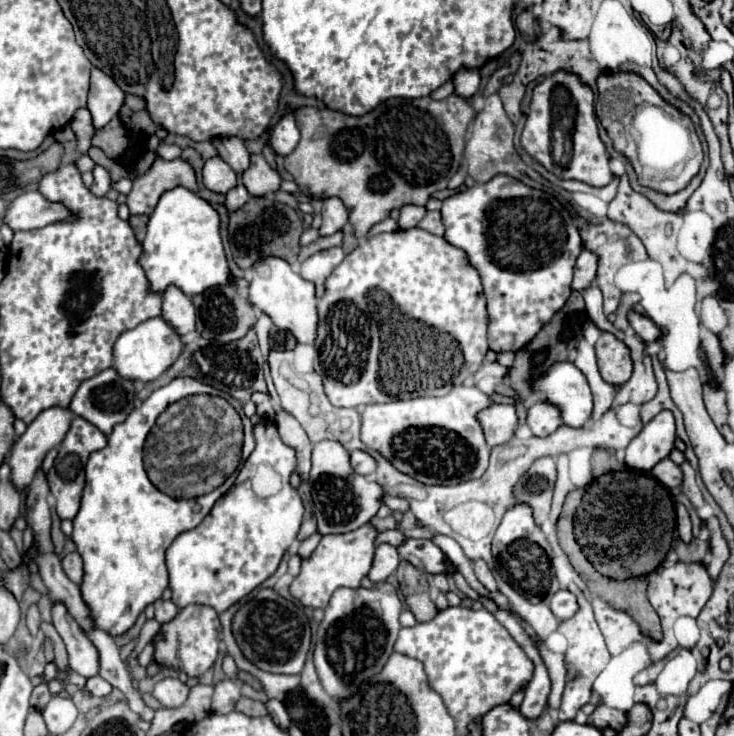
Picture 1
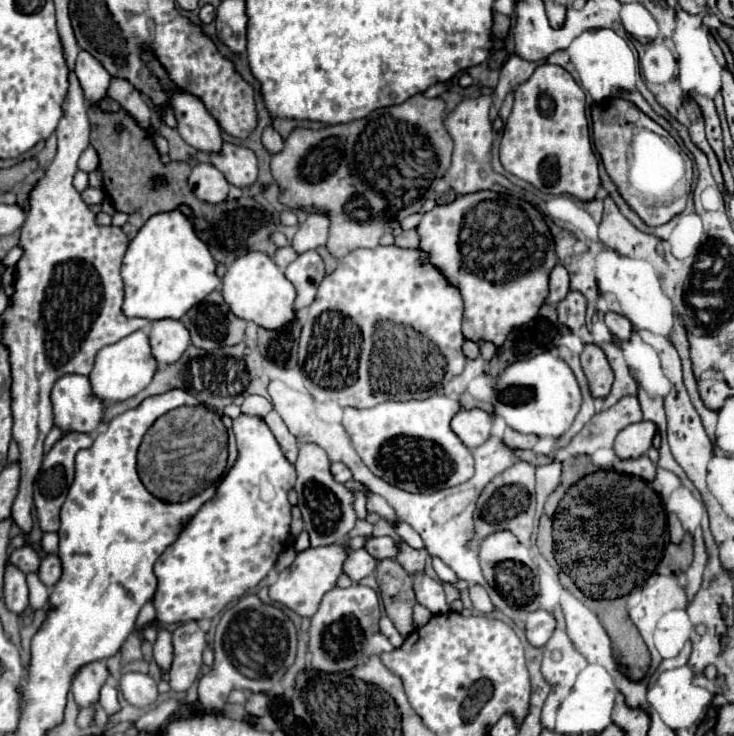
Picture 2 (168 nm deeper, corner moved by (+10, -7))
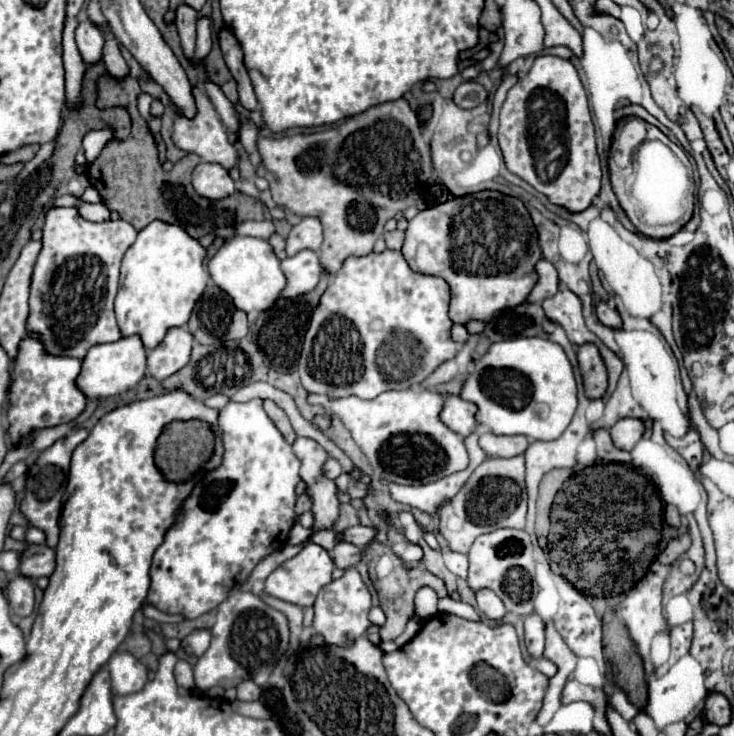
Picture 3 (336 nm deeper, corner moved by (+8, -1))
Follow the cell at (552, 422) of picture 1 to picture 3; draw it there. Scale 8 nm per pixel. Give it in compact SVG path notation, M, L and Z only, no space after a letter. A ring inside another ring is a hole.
M483 433L479 437L479 447L487 453L487 457L515 457L525 453L529 441L523 435L503 435L495 437L493 433Z

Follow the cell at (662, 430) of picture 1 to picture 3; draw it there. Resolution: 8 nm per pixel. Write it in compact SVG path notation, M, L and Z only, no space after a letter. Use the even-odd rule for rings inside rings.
M623 419L623 421L617 421L609 429L613 445L623 451L631 451L633 445L641 439L643 431L645 431L645 427L643 427L643 421L639 421L639 419Z

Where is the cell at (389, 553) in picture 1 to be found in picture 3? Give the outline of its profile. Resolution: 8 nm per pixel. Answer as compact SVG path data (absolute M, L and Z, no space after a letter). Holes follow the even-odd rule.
M337 543L335 549L331 551L331 557L339 569L347 569L361 561L361 551L359 551L359 547L355 547L351 543Z

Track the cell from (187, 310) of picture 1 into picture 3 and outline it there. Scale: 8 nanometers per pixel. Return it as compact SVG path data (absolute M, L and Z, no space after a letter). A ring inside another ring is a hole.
M187 327L169 329L159 347L147 353L147 369L151 377L163 381L185 367L191 359L191 345L193 337L191 333L187 333Z

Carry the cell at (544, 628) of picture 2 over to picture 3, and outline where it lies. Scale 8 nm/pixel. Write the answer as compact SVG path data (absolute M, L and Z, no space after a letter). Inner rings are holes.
M529 615L525 617L525 645L527 651L533 659L539 659L543 655L543 645L545 645L545 625L539 615Z

